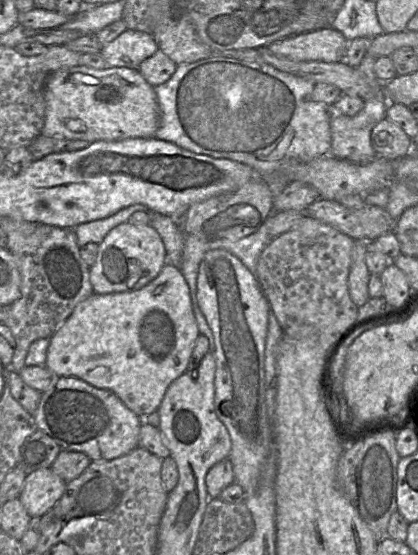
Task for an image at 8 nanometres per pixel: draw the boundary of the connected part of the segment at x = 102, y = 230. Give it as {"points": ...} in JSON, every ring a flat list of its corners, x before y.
{"points":[[133,204,112,216,78,225,73,229,78,246,82,247,88,243,100,244,113,228,128,222,130,216,137,211,148,212,148,208,142,204]]}

